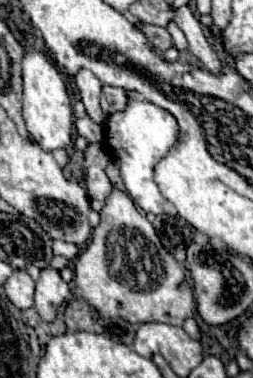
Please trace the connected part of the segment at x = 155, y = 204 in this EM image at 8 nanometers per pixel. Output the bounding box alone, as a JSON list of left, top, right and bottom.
[106,100,178,214]

